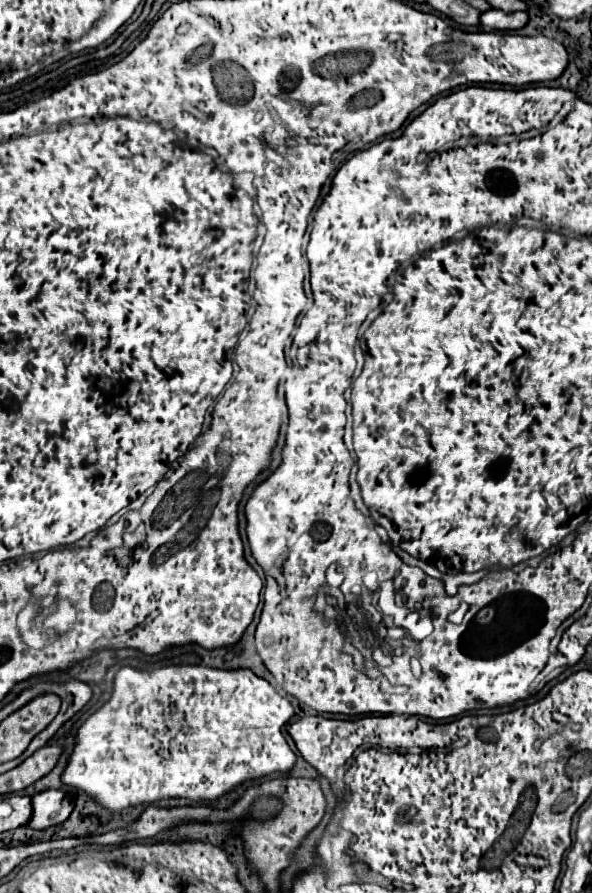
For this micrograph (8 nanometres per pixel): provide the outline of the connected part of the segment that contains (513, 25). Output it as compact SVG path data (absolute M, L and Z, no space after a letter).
M489 10L481 14L481 24L485 30L519 30L529 22L527 12L503 12L503 10Z

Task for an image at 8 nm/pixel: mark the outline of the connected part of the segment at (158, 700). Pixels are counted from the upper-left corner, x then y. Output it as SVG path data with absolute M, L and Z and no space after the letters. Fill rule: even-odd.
M125 666L117 670L111 700L81 726L79 742L63 774L63 782L91 794L101 806L115 812L175 796L215 800L249 778L271 772L289 772L293 768L295 754L281 734L281 728L293 714L289 700L281 698L269 682L257 678L251 670L167 666L141 672Z

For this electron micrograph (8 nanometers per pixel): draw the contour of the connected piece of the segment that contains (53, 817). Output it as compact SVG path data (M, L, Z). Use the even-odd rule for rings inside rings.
M45 790L33 796L33 816L29 826L35 830L45 830L57 826L69 818L75 806L75 796L63 790Z

